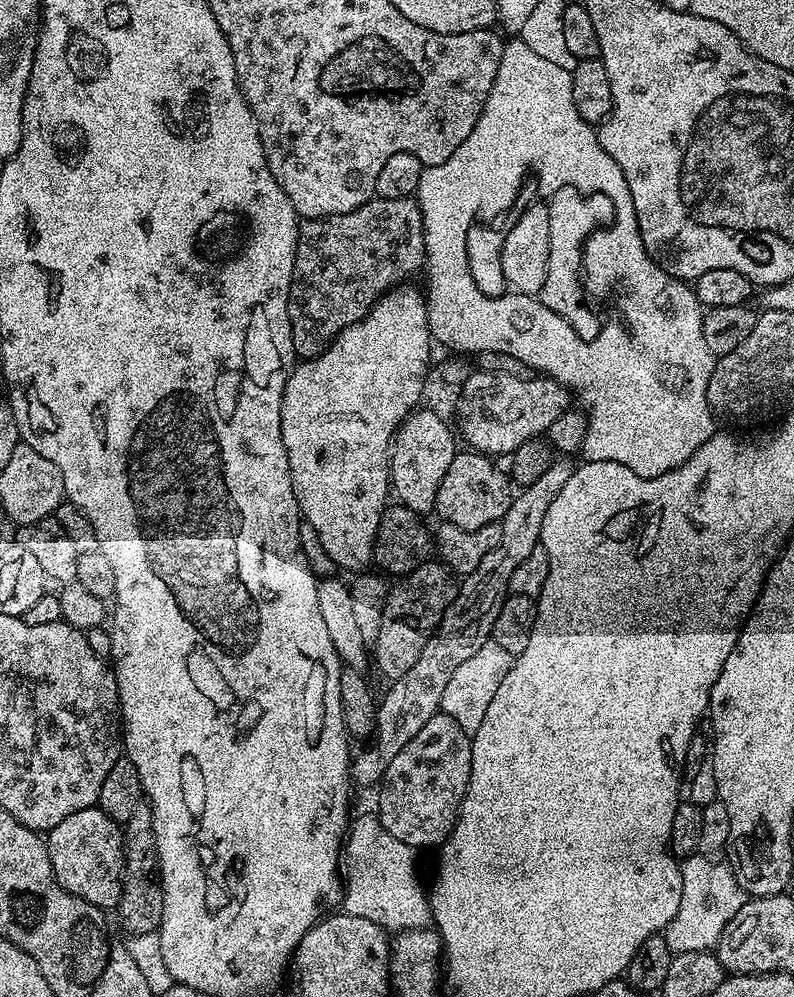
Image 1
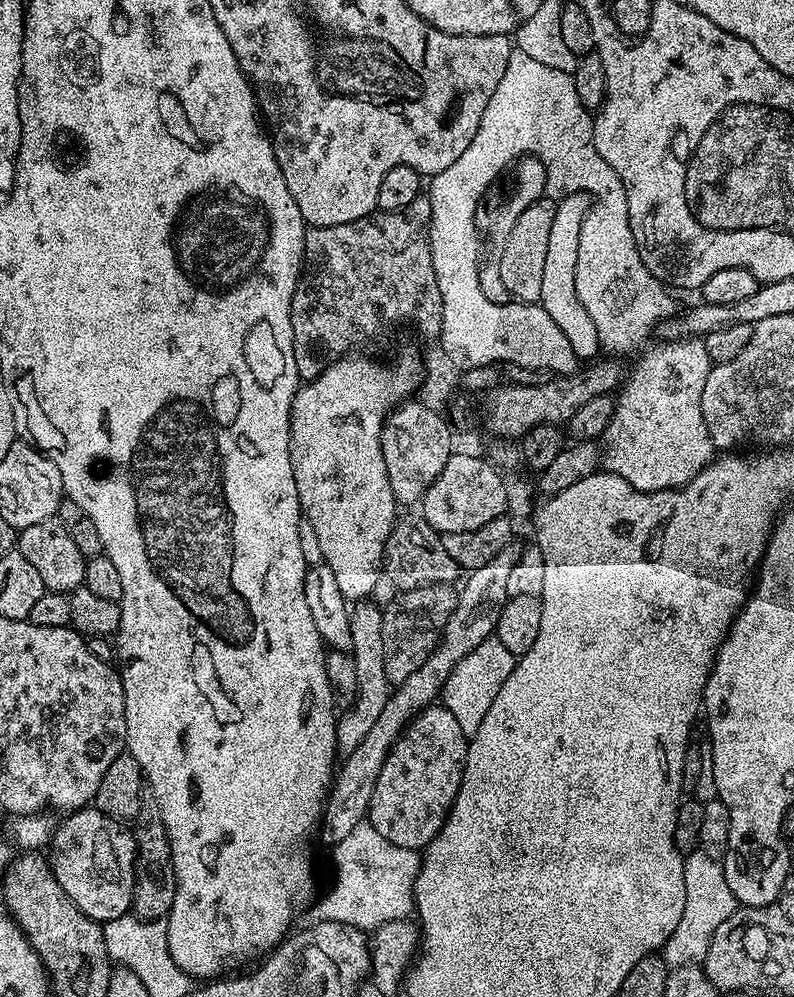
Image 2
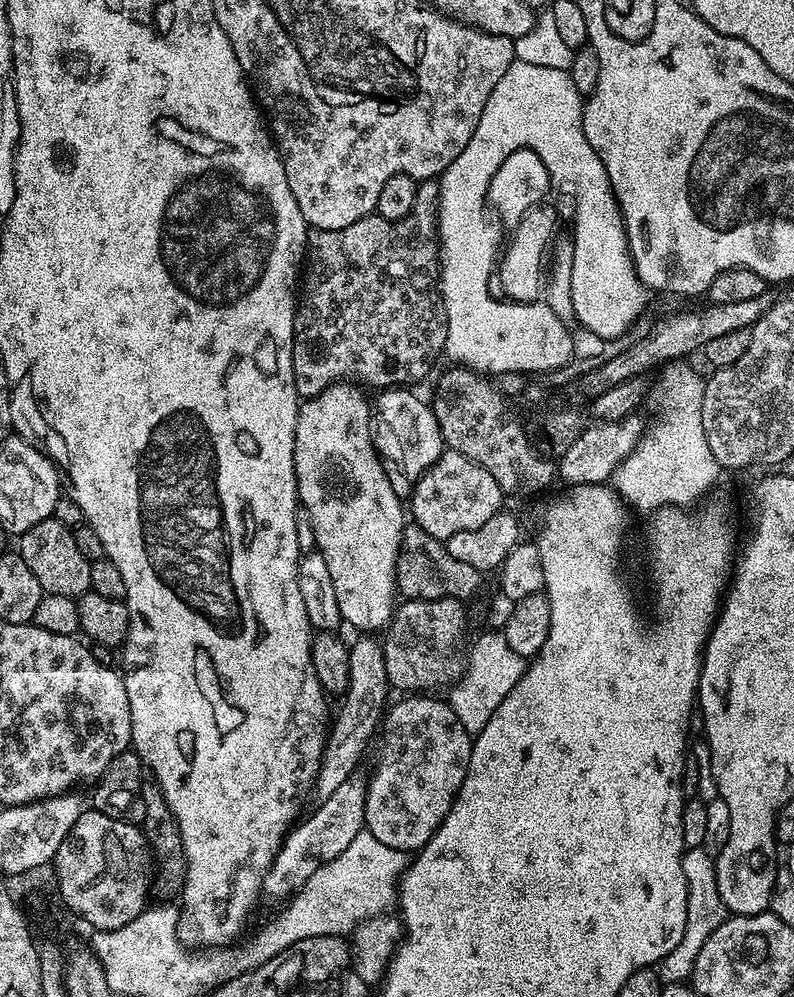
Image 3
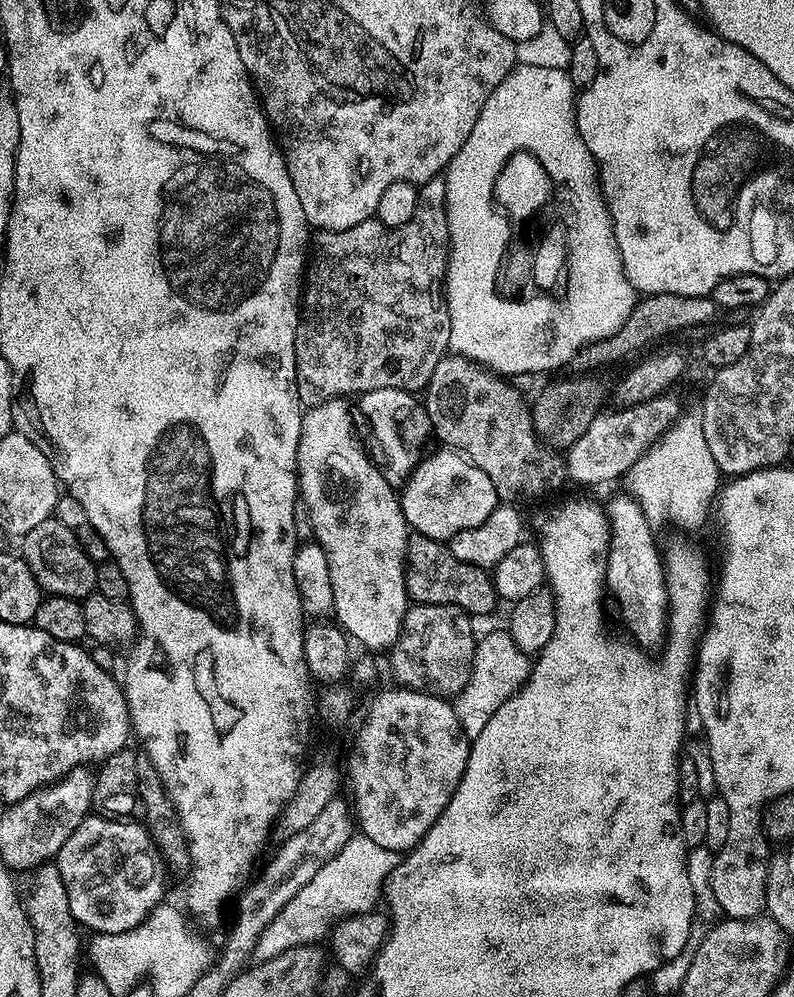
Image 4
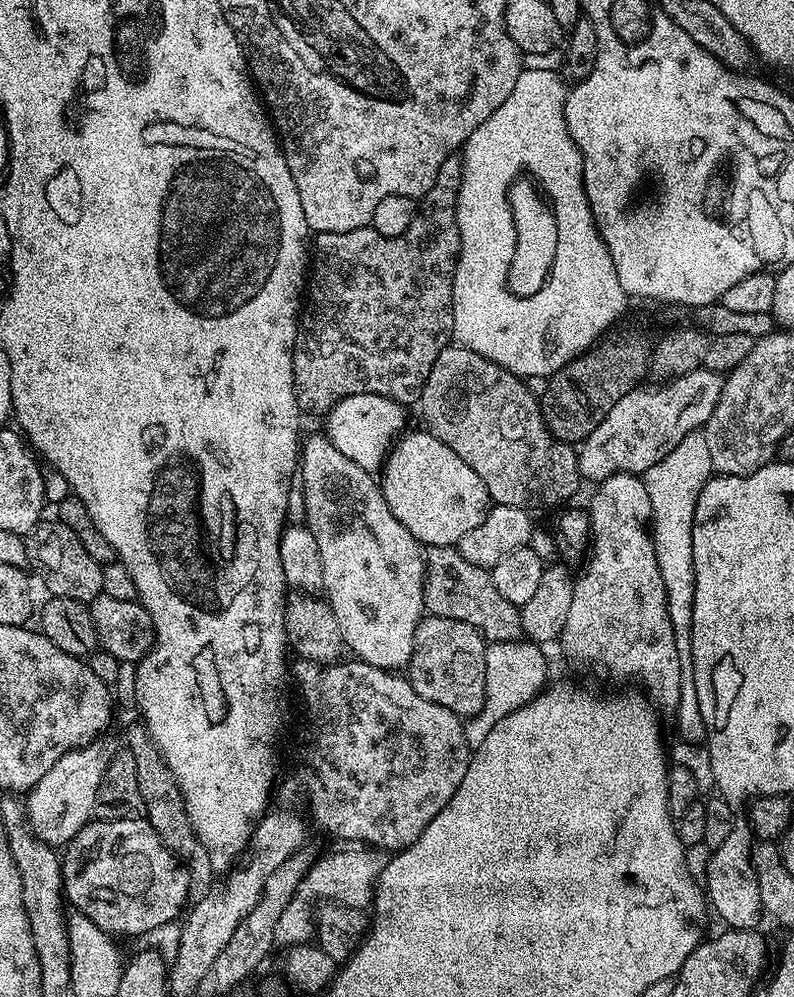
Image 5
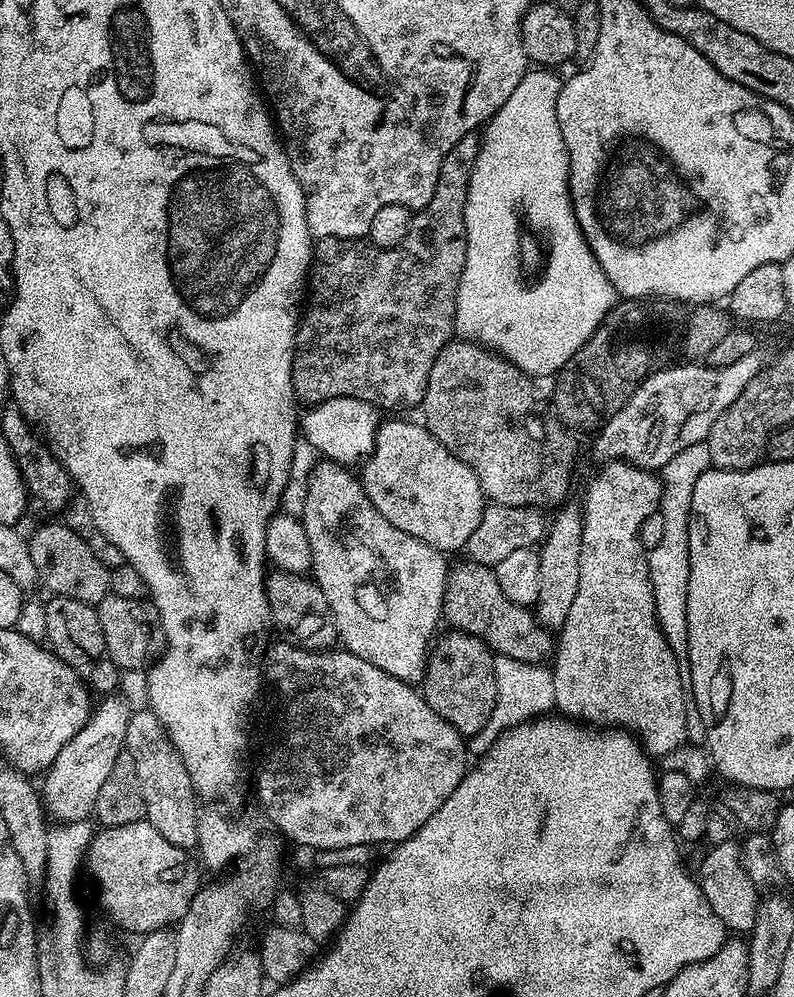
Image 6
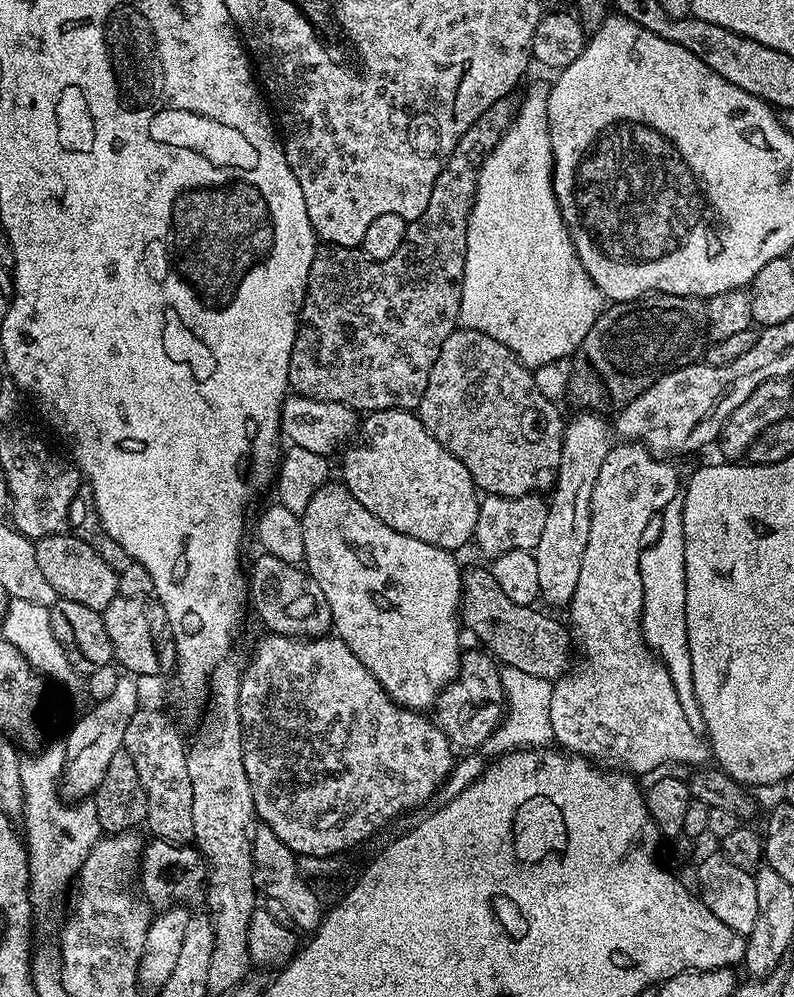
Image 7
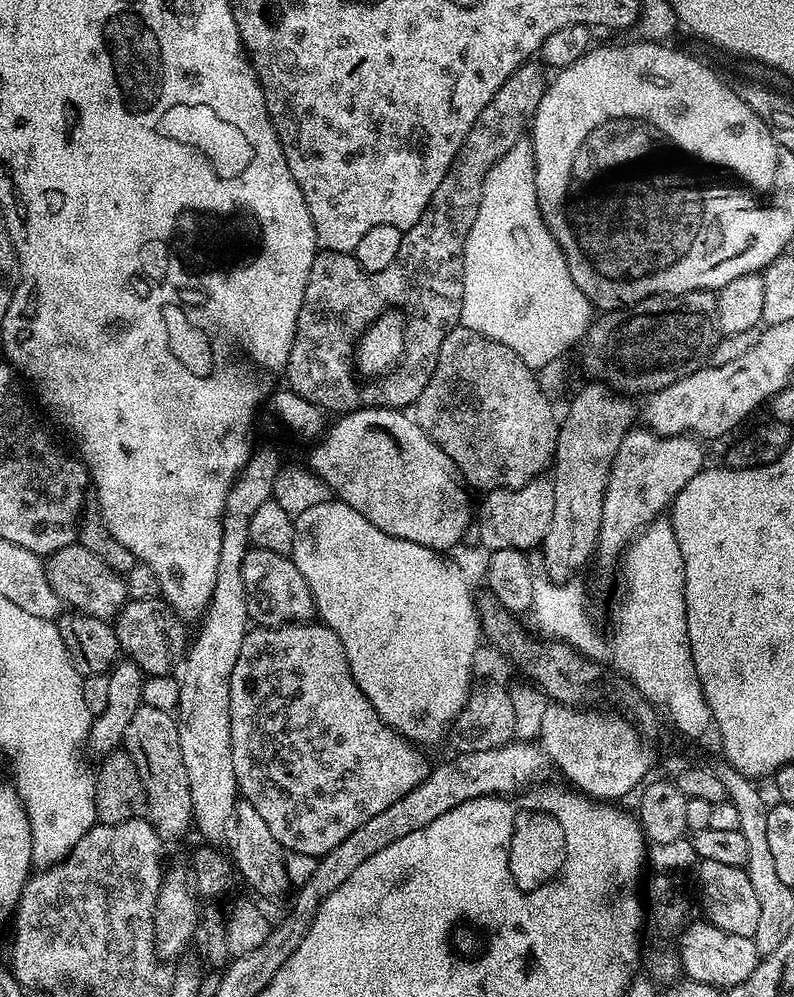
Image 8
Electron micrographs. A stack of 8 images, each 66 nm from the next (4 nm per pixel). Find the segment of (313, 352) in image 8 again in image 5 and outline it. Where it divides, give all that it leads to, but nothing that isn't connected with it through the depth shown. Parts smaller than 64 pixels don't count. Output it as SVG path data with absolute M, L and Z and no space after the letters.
M459 155L446 158L438 170L438 178L434 178L434 186L419 201L414 222L406 230L406 234L397 236L383 236L372 227L346 230L345 232L315 233L314 243L310 248L310 271L306 276L306 299L302 304L302 311L298 317L296 330L296 345L292 348L292 373L296 383L296 401L301 413L327 413L341 396L350 394L382 394L391 400L397 400L405 406L415 405L420 399L422 390L426 386L426 378L430 378L430 366L434 366L434 358L442 354L444 348L449 347L454 330L454 310L452 309L452 287L456 273L456 260L460 256L460 235L456 221L456 199L462 182L462 160Z

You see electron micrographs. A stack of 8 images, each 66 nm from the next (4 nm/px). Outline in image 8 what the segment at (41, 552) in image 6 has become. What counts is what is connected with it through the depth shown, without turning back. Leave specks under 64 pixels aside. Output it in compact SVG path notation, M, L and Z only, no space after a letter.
M79 542L70 546L62 546L62 550L47 557L48 581L58 594L58 598L69 609L82 613L83 616L93 616L99 620L111 621L123 610L128 603L129 596L125 577L119 572L110 570L98 554L90 554L86 546Z

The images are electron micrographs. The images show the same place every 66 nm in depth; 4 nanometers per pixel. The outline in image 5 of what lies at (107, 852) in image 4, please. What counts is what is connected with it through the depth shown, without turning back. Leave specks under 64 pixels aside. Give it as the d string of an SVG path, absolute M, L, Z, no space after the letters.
M146 818L116 819L120 820L93 819L63 849L64 895L67 903L75 911L86 914L86 918L90 918L90 922L94 922L94 926L101 932L107 932L113 937L139 936L140 938L155 927L175 921L185 911L189 903L188 872L184 869L187 867L179 856L175 856L165 846L154 826L150 826Z

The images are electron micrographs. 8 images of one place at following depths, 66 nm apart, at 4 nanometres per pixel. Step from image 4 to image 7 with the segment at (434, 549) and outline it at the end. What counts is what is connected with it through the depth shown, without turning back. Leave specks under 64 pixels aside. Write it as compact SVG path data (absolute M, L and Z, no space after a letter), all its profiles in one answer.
M474 568L461 579L461 609L458 613L461 625L482 642L481 647L505 667L525 671L543 680L555 681L568 670L572 657L572 639L569 629L554 618L538 611L537 607L516 603L506 597L489 569Z

